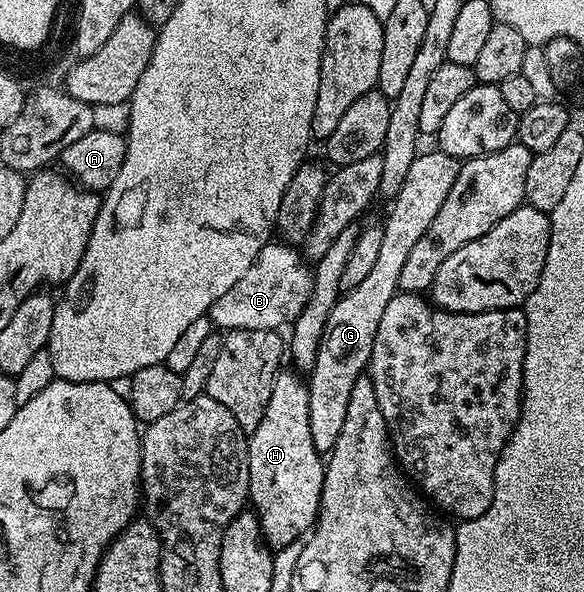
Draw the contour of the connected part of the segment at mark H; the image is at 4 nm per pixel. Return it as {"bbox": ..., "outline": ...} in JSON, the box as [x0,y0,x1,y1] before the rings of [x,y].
{"bbox":[248,370,325,550],"outline":[[[281,370],[274,378],[274,390],[270,390],[270,402],[266,406],[266,414],[262,422],[258,422],[258,430],[254,430],[248,436],[248,465],[250,466],[250,486],[248,495],[250,497],[251,507],[254,509],[256,516],[260,519],[260,533],[264,535],[264,542],[269,548],[279,550],[279,548],[288,548],[296,539],[307,537],[311,533],[316,517],[320,515],[320,495],[324,485],[325,461],[322,459],[322,453],[314,446],[314,438],[310,438],[310,394],[305,377],[296,370]]]}

